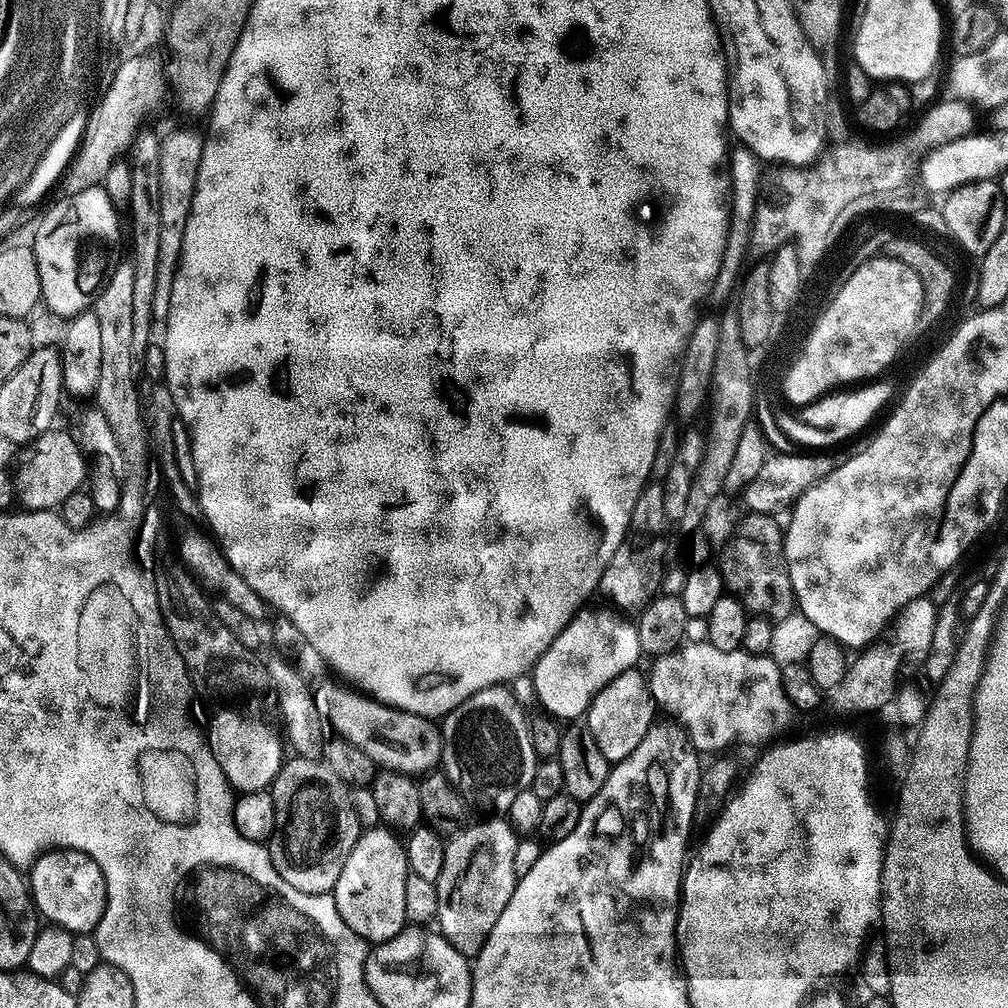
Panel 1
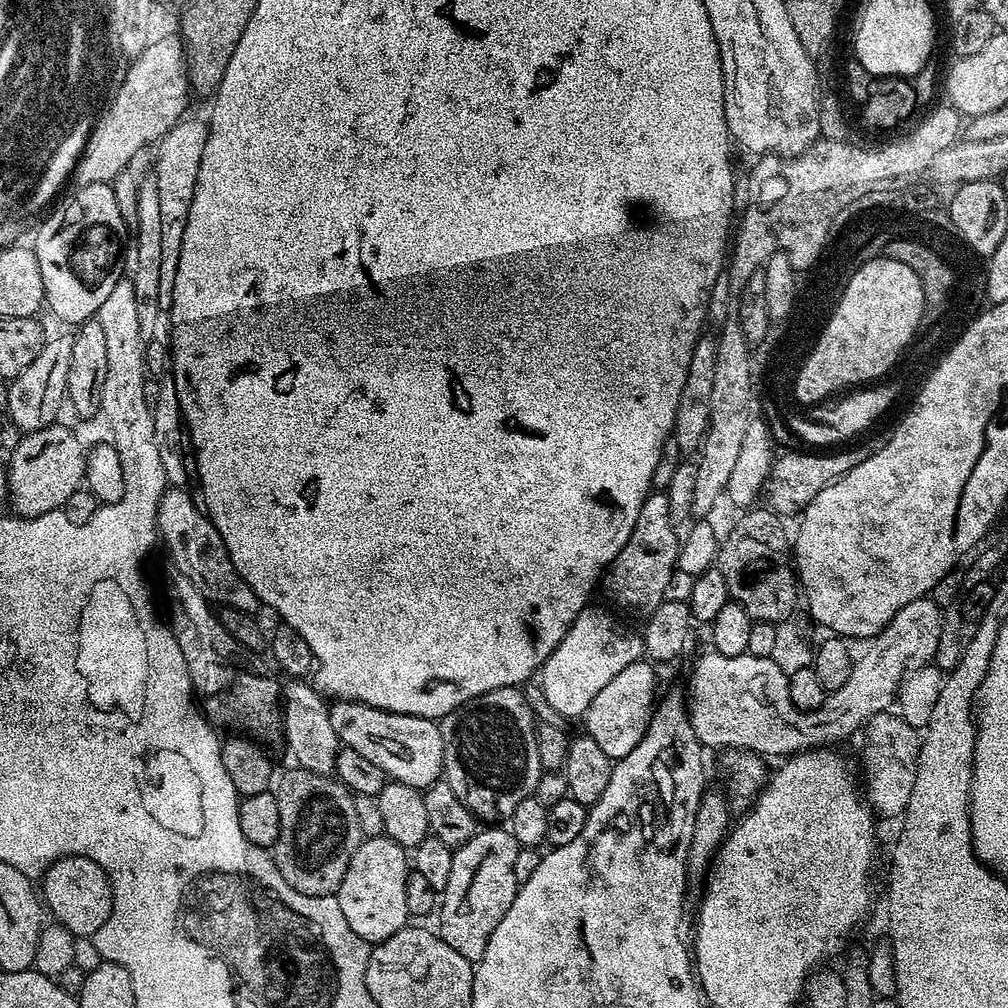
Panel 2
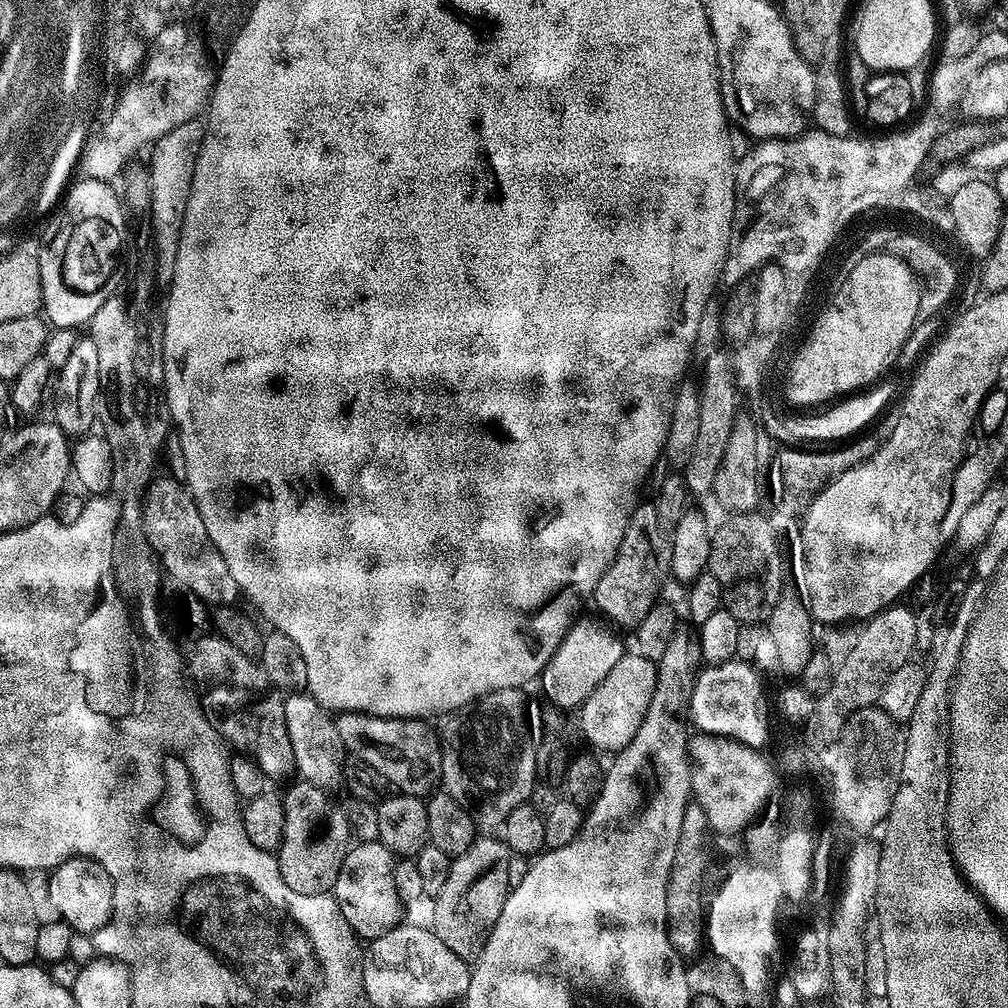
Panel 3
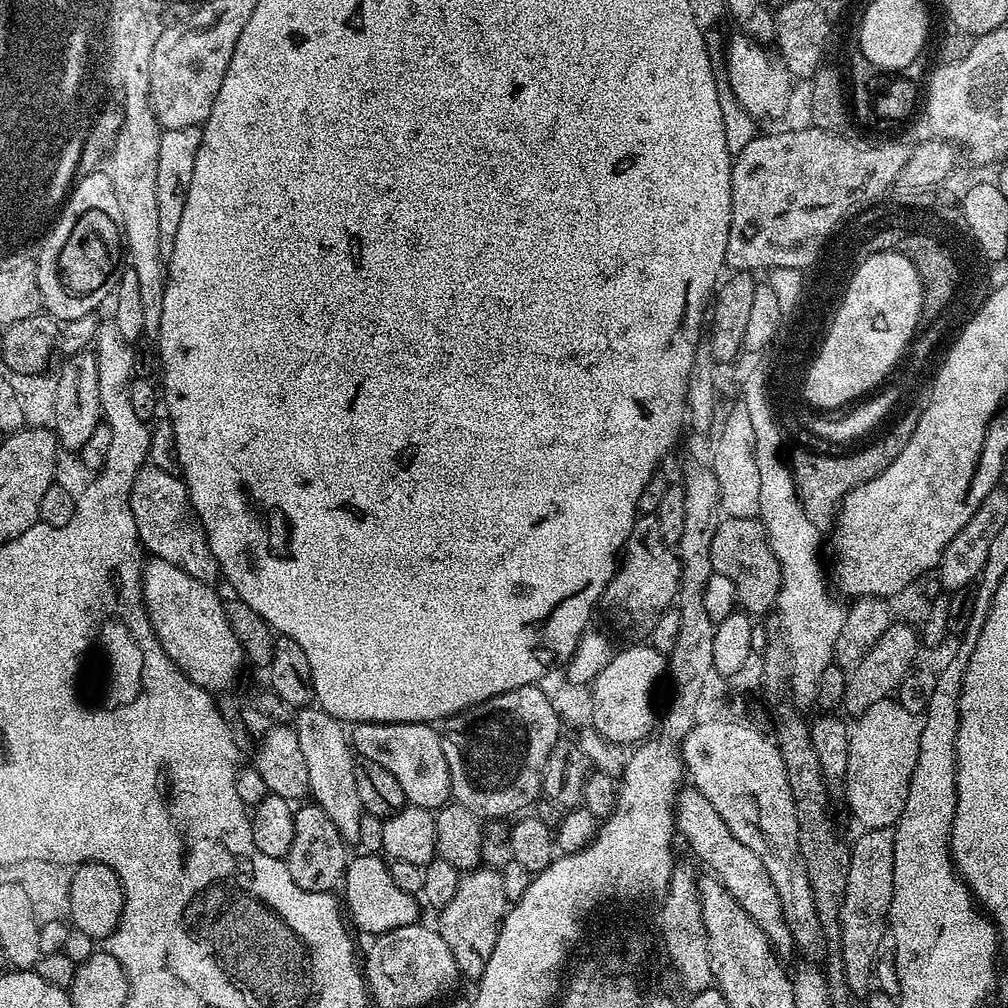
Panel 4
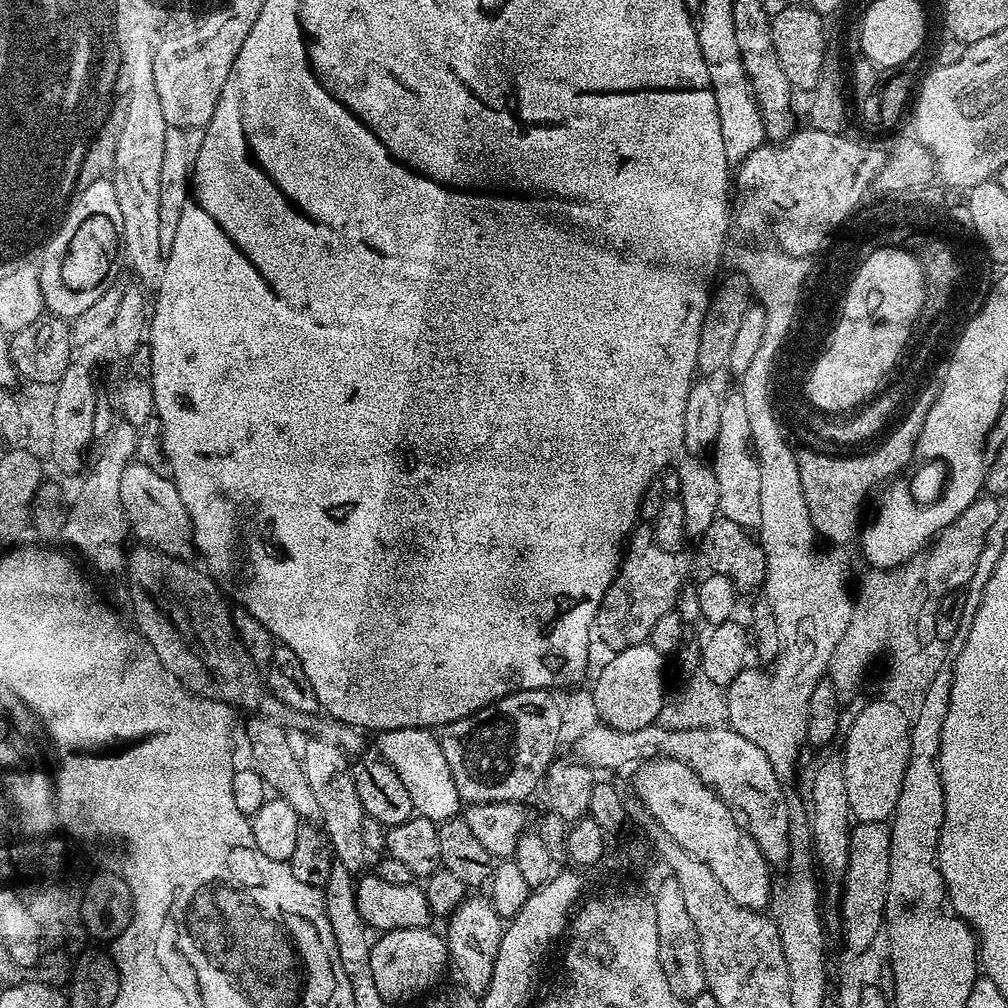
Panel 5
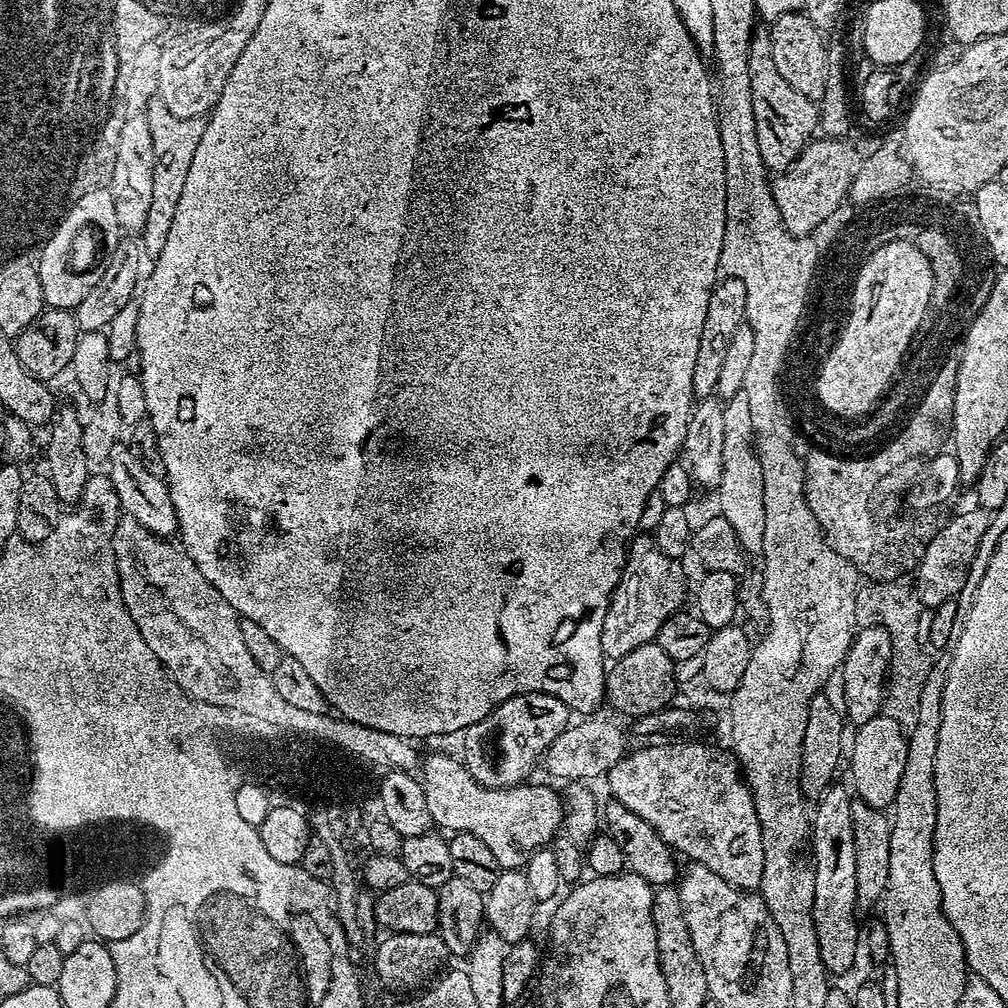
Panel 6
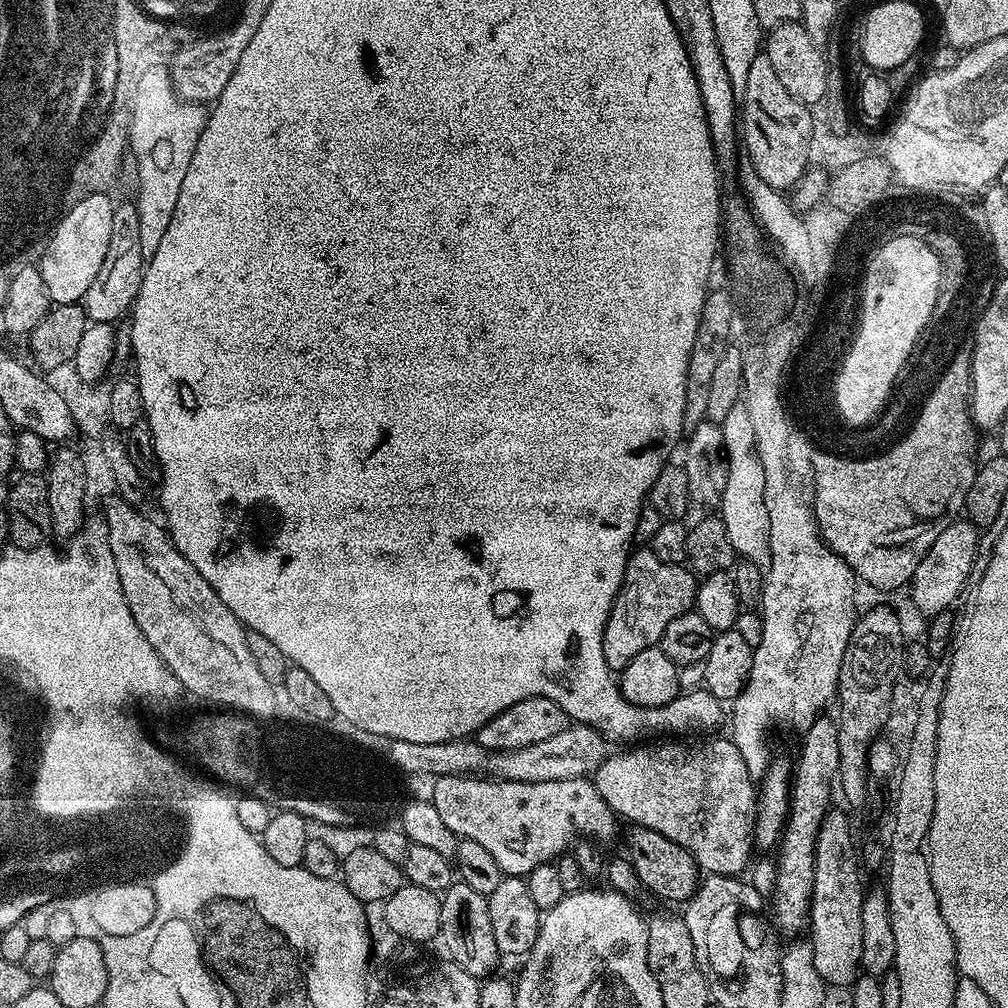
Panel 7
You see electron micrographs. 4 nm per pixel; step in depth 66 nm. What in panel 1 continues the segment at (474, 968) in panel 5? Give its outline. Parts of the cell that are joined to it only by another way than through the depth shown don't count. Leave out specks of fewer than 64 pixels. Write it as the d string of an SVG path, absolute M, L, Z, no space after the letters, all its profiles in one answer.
M504 818L484 819L488 820L480 820L477 824L472 824L469 828L454 833L452 837L450 835L447 837L442 874L438 874L438 878L434 881L438 894L438 910L436 911L438 931L441 936L448 939L450 946L454 946L454 950L458 950L469 958L474 958L482 950L490 930L494 930L494 922L498 922L502 910L506 910L506 902L510 902L518 879L518 871L516 872L518 833L516 829Z

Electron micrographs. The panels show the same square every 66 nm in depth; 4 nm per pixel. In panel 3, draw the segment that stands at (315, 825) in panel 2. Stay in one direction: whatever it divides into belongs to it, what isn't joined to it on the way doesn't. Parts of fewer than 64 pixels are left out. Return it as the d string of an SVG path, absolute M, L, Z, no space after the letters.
M299 782L283 793L286 810L286 830L278 849L280 876L298 894L322 896L331 893L338 882L338 870L353 843L353 828L349 813L340 809L323 788L309 782Z

